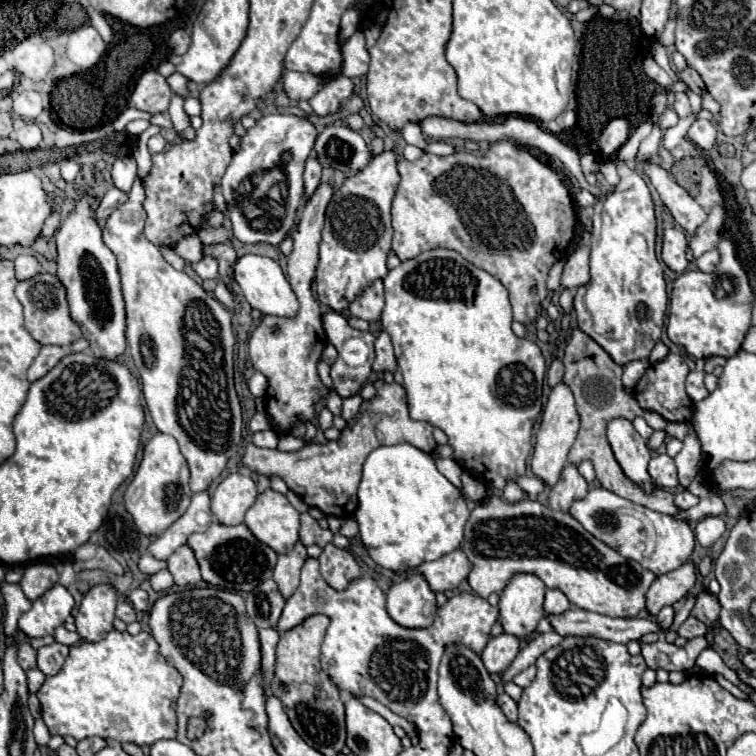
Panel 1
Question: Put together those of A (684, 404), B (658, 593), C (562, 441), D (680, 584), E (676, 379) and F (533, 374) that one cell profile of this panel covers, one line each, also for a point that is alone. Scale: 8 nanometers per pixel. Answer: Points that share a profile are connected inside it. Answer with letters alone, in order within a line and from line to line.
A E
B D
C
F

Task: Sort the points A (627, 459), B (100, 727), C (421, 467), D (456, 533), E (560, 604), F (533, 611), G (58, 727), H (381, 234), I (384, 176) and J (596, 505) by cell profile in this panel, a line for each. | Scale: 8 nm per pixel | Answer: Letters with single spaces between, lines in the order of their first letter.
A
B G
C D
E
F
H I
J

